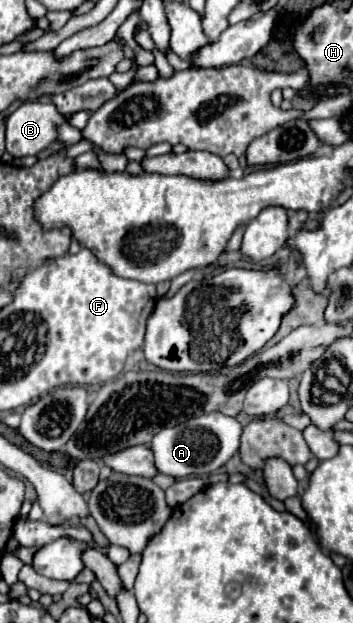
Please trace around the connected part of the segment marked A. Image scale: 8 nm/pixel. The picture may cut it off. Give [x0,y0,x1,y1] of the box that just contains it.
[148,412,242,478]

